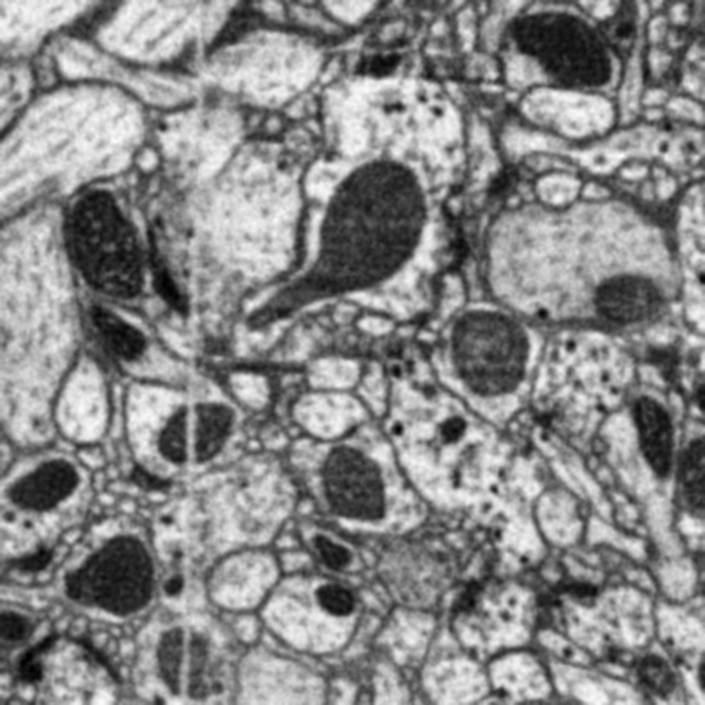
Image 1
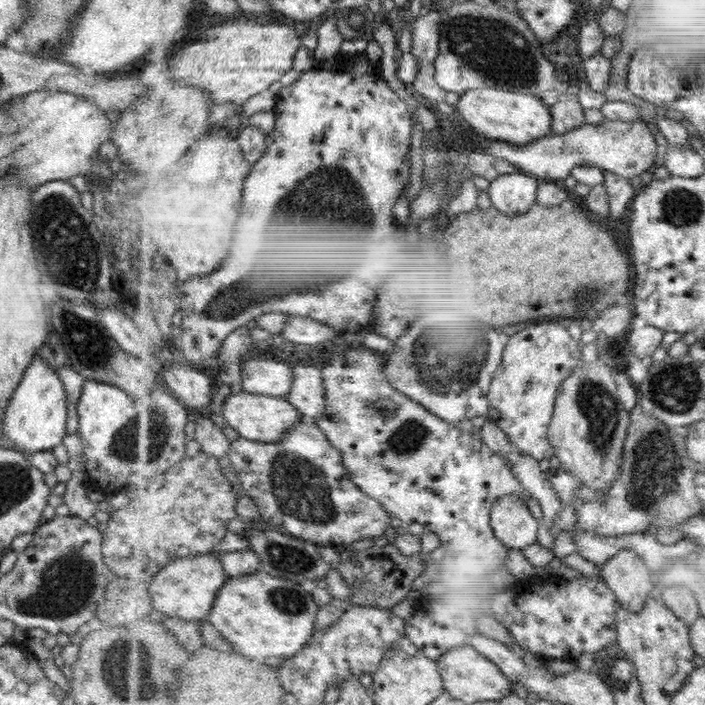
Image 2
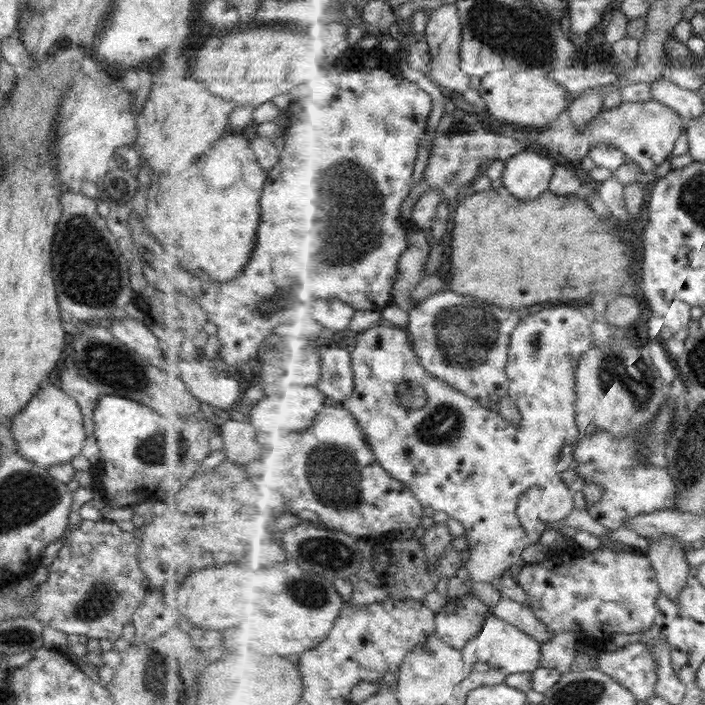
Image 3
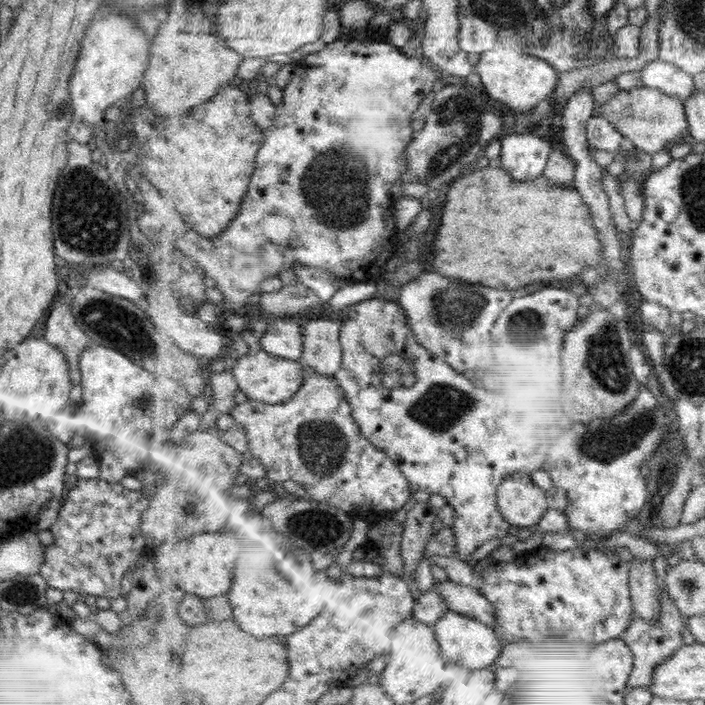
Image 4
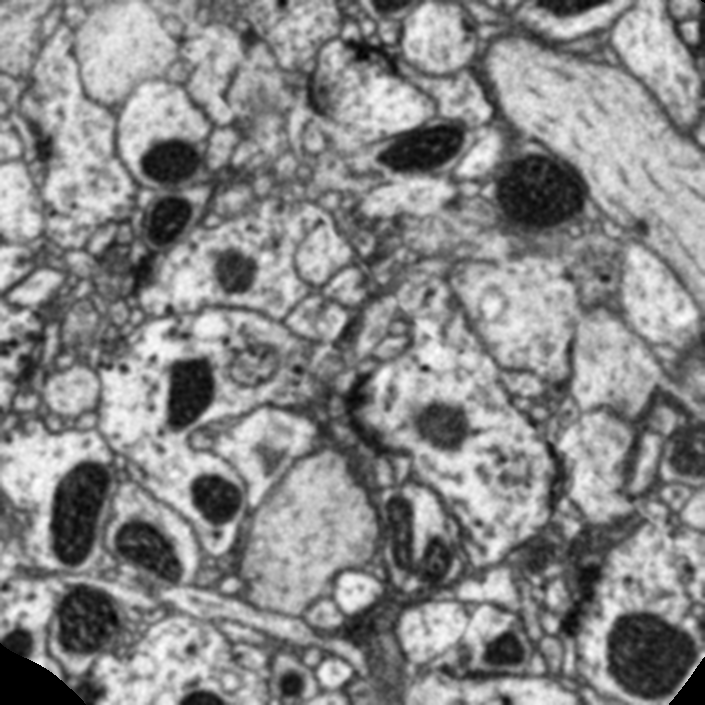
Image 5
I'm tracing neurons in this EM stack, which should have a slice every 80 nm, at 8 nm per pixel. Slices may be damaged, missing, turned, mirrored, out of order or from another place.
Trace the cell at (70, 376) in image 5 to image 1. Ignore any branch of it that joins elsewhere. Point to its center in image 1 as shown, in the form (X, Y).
(559, 514)

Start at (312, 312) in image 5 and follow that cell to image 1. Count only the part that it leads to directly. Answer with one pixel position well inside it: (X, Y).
(374, 388)

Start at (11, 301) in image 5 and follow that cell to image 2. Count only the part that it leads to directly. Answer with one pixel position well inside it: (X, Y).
(582, 690)

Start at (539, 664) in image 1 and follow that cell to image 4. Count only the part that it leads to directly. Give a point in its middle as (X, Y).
(467, 640)

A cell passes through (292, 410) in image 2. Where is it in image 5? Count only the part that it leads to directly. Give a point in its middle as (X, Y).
(329, 248)

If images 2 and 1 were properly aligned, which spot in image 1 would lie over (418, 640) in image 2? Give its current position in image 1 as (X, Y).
(460, 641)

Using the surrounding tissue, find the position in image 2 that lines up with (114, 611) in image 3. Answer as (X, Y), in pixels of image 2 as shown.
(75, 606)

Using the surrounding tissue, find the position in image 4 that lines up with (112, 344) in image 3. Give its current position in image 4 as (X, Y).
(106, 295)

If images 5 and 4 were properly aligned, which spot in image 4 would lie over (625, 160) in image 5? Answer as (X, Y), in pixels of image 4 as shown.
(17, 159)

